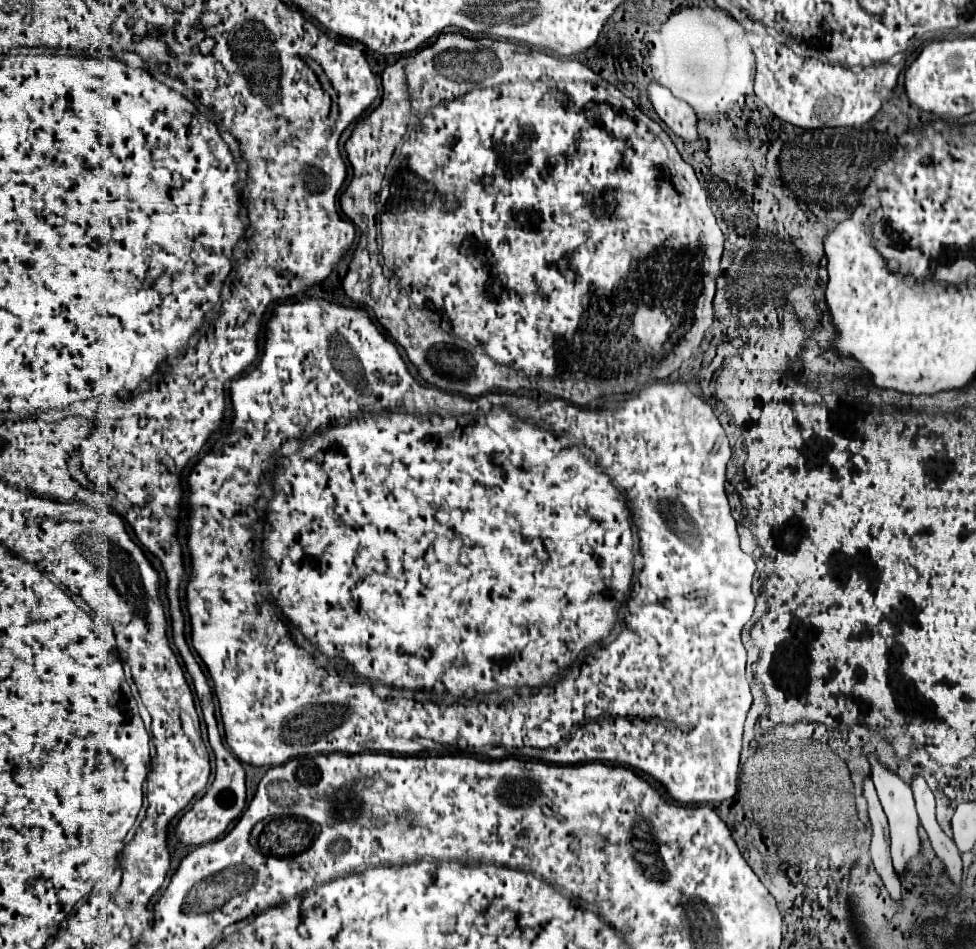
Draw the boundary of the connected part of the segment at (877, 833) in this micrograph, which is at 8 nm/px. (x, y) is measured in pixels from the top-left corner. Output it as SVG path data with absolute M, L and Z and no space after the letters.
M870 777L864 779L864 799L868 801L868 817L872 823L872 845L870 845L870 855L876 871L880 873L888 893L892 899L900 899L900 881L898 875L892 867L890 859L890 837L888 837L888 823L886 815L882 811L882 805L878 801L874 783Z

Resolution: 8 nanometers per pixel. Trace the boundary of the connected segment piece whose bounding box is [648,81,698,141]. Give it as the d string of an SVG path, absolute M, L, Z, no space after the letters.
M648 81L648 93L652 97L652 105L660 119L684 141L694 141L696 133L696 113L684 101L672 97L672 93L660 87L656 81Z

